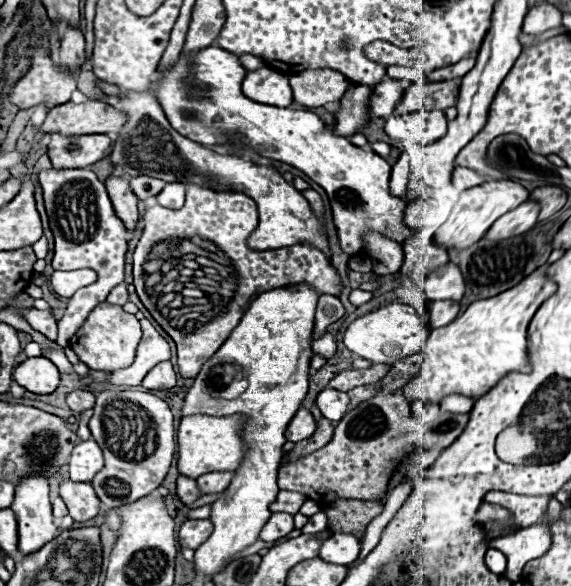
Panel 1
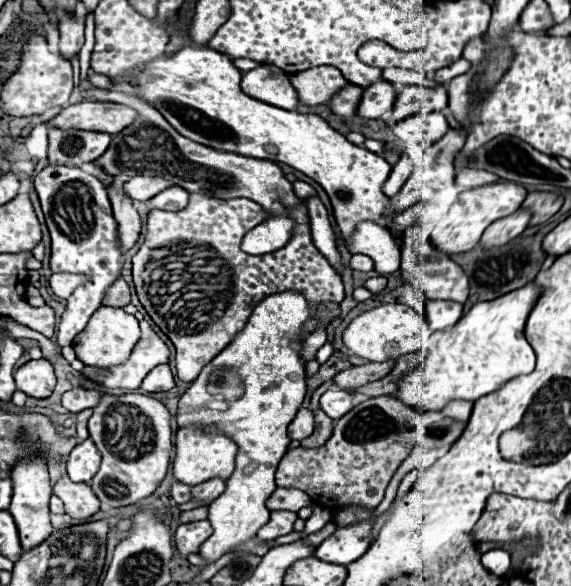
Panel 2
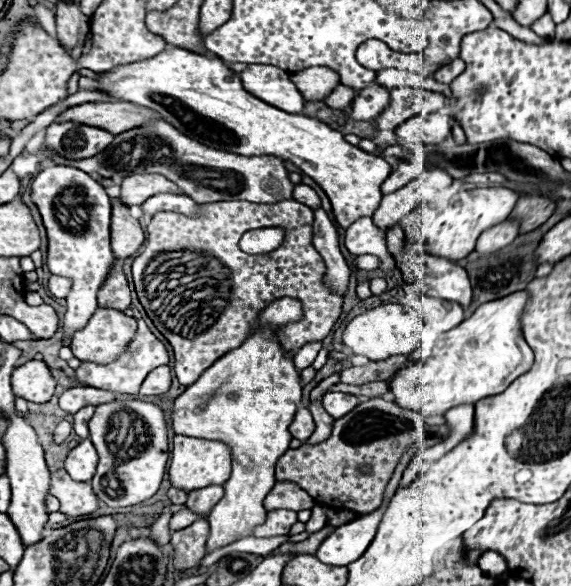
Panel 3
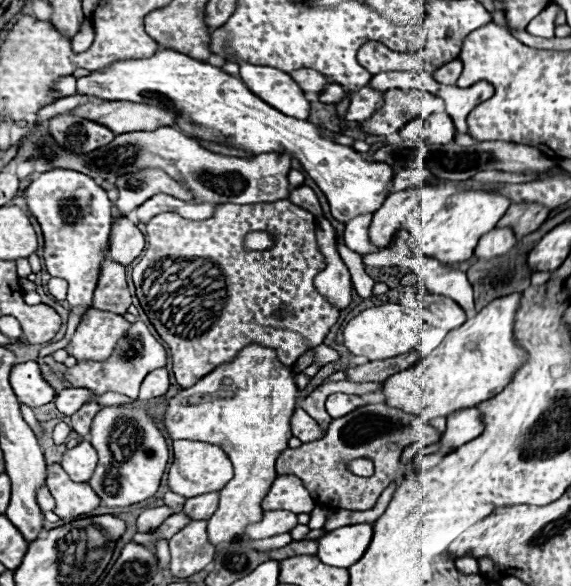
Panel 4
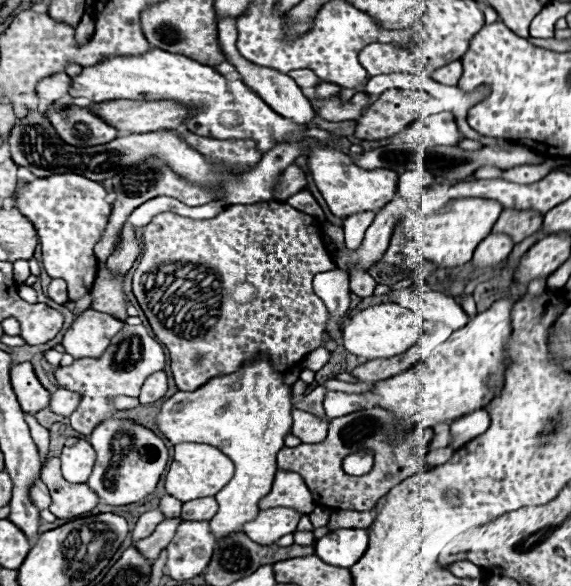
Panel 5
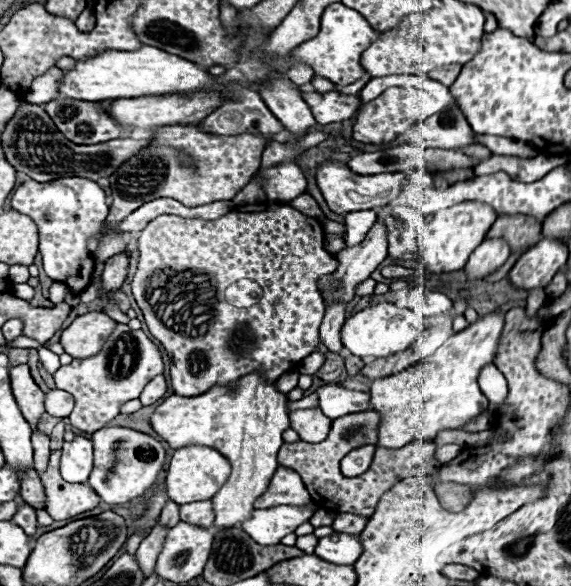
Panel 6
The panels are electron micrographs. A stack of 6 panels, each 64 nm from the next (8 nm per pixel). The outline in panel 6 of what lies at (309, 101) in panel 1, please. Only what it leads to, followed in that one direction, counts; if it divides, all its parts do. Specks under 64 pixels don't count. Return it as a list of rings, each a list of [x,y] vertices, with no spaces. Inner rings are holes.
[[[300,64],[300,68],[290,68],[290,72],[286,72],[286,76],[296,86],[302,86],[302,84],[306,84],[306,82],[310,82],[314,78],[314,70],[308,64]]]

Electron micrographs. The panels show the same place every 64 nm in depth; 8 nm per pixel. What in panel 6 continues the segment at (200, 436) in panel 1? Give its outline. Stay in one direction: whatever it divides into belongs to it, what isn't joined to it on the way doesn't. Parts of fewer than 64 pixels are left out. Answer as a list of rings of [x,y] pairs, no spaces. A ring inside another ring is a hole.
[[[184,446],[178,448],[170,460],[166,476],[166,494],[176,504],[190,504],[198,500],[210,500],[218,488],[230,476],[230,462],[216,450],[206,446]]]

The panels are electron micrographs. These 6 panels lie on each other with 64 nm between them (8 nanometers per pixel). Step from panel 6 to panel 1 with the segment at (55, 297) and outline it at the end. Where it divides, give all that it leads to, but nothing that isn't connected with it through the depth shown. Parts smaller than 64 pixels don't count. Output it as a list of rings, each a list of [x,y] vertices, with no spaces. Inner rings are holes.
[[[56,270],[50,278],[50,284],[58,296],[70,298],[78,288],[92,284],[94,280],[96,280],[96,274],[92,270],[72,270],[72,272]]]

